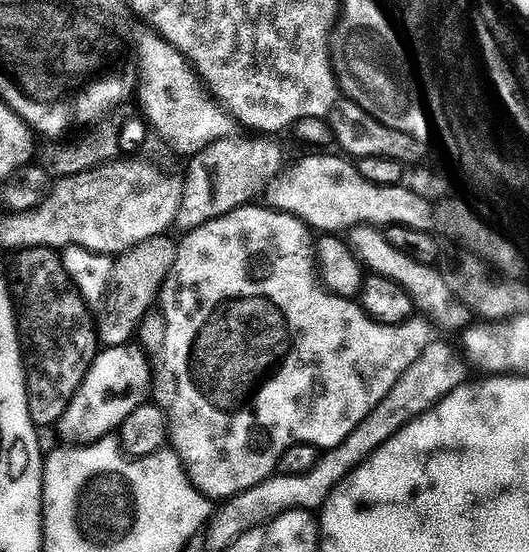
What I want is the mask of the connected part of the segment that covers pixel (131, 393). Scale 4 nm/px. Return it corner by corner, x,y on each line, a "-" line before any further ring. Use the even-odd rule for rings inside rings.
107,345
96,354
91,362
89,373
81,385
81,389
73,397
69,409
59,420
58,430
63,430
66,440
76,441
86,445
97,439
108,438
112,433
118,432
130,415
143,404
146,404
153,395
153,359
146,355
139,347
119,347
120,345

